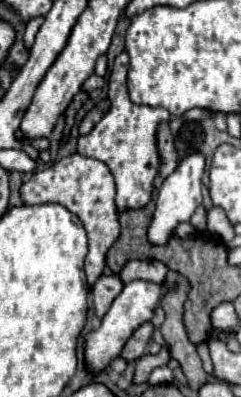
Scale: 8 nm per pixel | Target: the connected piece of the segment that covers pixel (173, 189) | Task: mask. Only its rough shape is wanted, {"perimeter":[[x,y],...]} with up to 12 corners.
{"perimeter":[[204,157],[180,161],[158,191],[148,241],[166,245],[202,203]]}

